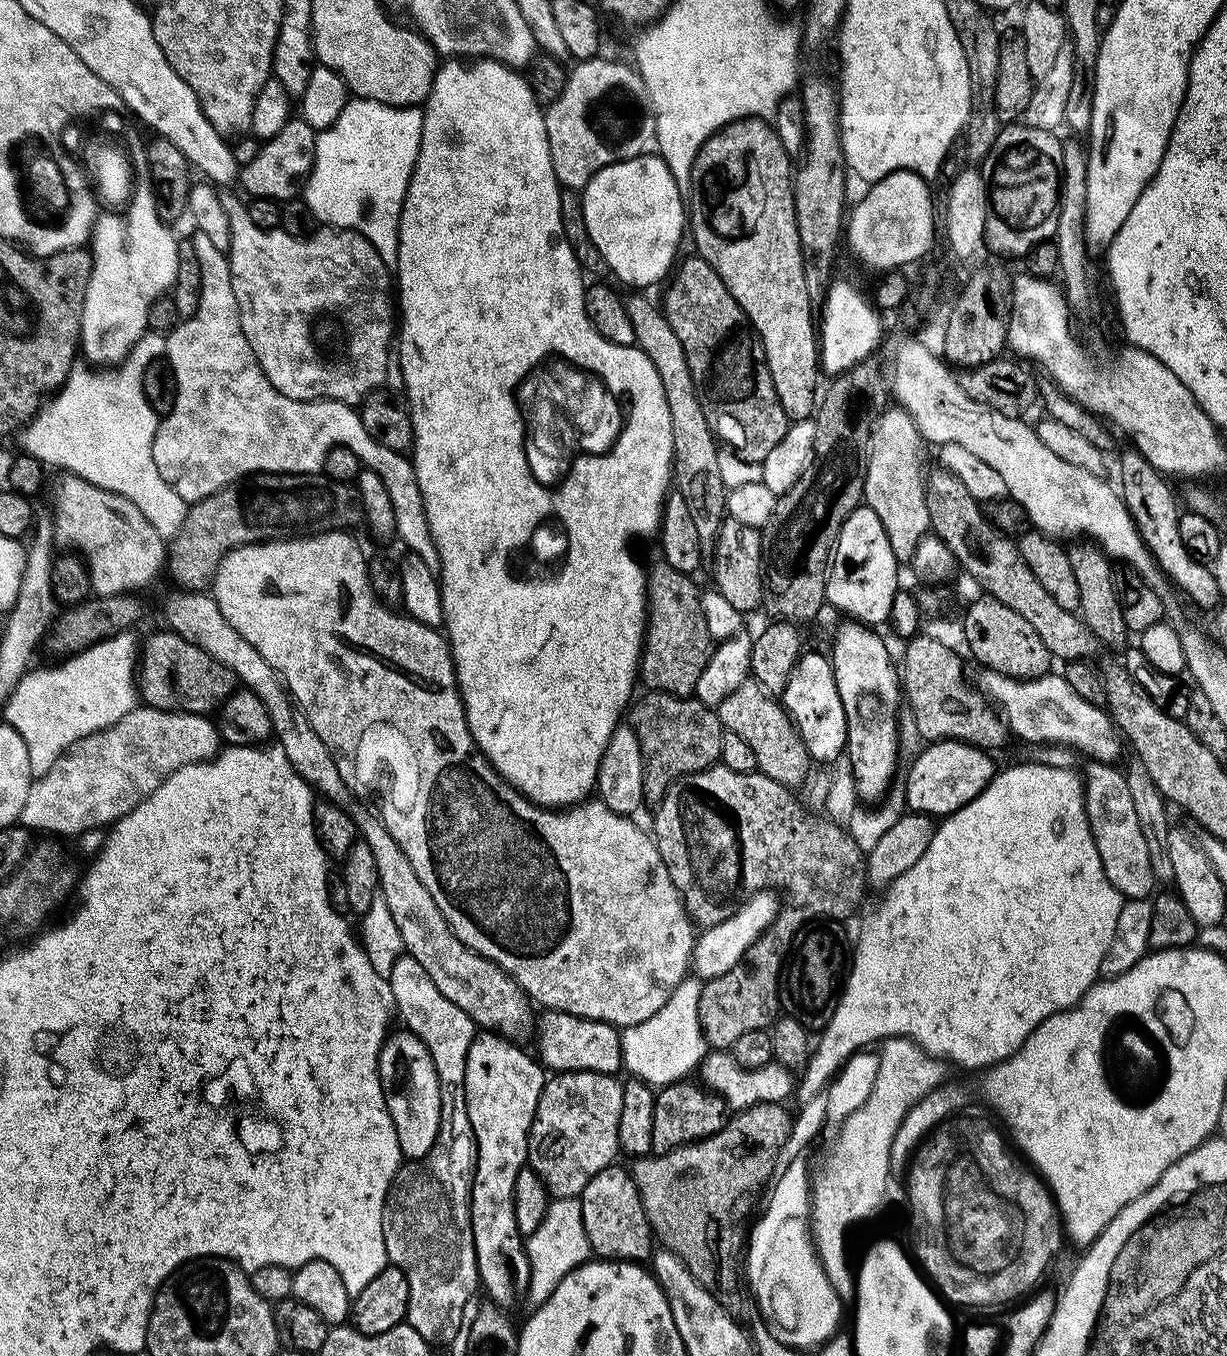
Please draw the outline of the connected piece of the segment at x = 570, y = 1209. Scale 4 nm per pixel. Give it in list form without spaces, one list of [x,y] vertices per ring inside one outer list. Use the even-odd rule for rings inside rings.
[[[574,1196],[561,1200],[553,1199],[546,1210],[546,1218],[542,1218],[542,1226],[538,1226],[538,1230],[534,1230],[534,1234],[527,1236],[526,1247],[530,1262],[530,1282],[526,1300],[527,1303],[532,1303],[532,1306],[538,1306],[542,1302],[546,1302],[546,1298],[550,1298],[550,1294],[554,1294],[554,1290],[558,1290],[558,1282],[562,1282],[562,1278],[566,1278],[566,1274],[570,1274],[570,1270],[574,1270],[579,1264],[583,1264],[589,1259],[590,1249],[586,1238],[586,1226],[582,1226],[582,1206],[579,1199]]]

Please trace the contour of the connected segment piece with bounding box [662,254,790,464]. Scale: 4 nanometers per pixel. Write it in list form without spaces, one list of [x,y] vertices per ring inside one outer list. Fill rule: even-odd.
[[[689,256],[689,260],[679,261],[678,267],[667,281],[668,289],[664,292],[664,300],[662,299],[664,317],[670,322],[674,334],[678,334],[682,350],[686,350],[698,402],[702,402],[706,410],[706,418],[716,433],[717,441],[723,442],[739,454],[747,464],[763,464],[766,454],[770,454],[770,450],[774,450],[774,446],[778,446],[778,442],[786,438],[790,423],[786,410],[782,410],[782,402],[778,402],[770,366],[766,366],[763,343],[748,321],[748,315],[742,310],[742,306],[738,306],[730,290],[726,290],[722,278],[718,278],[715,270],[701,256]]]

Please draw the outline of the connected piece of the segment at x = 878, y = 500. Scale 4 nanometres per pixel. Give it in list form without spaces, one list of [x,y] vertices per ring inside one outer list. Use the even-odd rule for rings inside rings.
[[[891,407],[870,424],[863,503],[878,514],[897,562],[911,562],[919,540],[929,535],[932,527],[930,510],[926,510],[926,441],[905,408]]]

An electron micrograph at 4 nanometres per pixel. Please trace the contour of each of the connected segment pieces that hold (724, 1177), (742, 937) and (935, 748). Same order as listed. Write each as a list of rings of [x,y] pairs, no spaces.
[[[759,1104],[737,1111],[722,1126],[722,1130],[694,1144],[683,1144],[666,1154],[641,1156],[630,1164],[632,1181],[642,1198],[644,1213],[652,1235],[660,1240],[667,1251],[672,1252],[686,1266],[686,1270],[708,1292],[723,1294],[732,1292],[742,1280],[742,1257],[746,1251],[746,1233],[750,1228],[752,1207],[756,1195],[764,1183],[773,1179],[777,1171],[776,1159],[780,1147],[789,1143],[794,1123],[793,1113],[787,1112],[784,1104]]]
[[[775,891],[756,892],[749,900],[744,901],[737,912],[730,914],[730,918],[717,924],[707,925],[699,933],[692,951],[693,975],[707,982],[715,977],[721,977],[740,964],[747,957],[752,943],[776,920],[781,907],[781,897]]]
[[[960,740],[929,743],[911,764],[903,783],[905,805],[909,811],[934,818],[952,815],[982,792],[996,773],[991,753]]]

